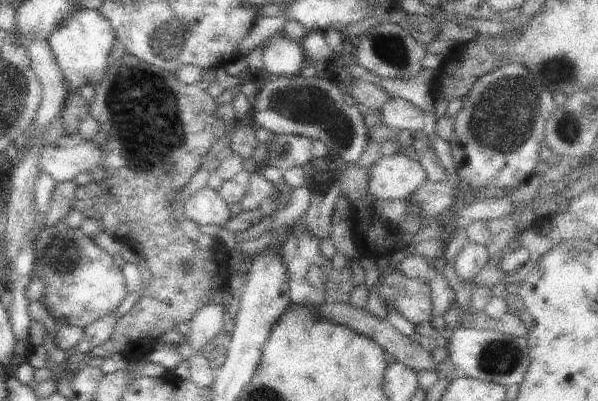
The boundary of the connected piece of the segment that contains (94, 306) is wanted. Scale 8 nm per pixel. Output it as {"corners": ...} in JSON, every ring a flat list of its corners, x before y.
{"corners":[[61,221,54,226,41,224,35,246,38,247,39,262,33,279,39,278,44,282,46,295,41,297,41,304,47,308,47,312,57,320,57,323,84,329,92,322,111,314,125,300,129,290,122,269,115,265,113,257,93,242,81,228,69,227]]}

